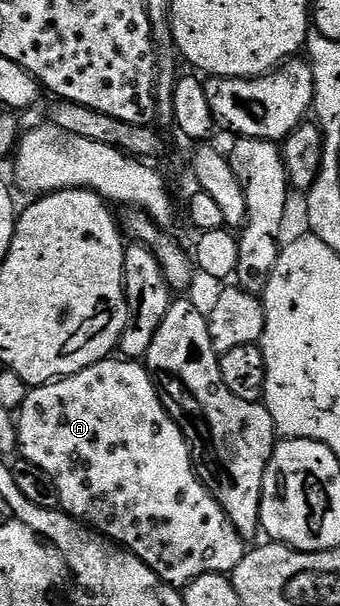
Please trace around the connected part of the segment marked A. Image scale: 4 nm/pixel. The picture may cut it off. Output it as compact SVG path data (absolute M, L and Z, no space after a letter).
M109 359L99 361L76 373L72 377L61 377L58 381L49 381L47 385L38 385L27 390L24 402L18 412L18 428L20 431L19 452L23 460L34 463L34 467L42 467L54 483L58 483L58 495L60 496L60 509L69 517L75 517L85 526L91 527L101 537L125 548L132 553L150 571L154 571L167 585L173 587L187 586L189 581L201 577L207 573L231 574L234 567L244 558L246 552L245 538L232 526L230 519L222 511L222 507L210 495L210 491L200 481L196 474L196 467L192 464L192 451L188 447L188 441L182 435L182 431L174 423L174 419L164 410L160 401L160 392L156 389L156 382L152 380L151 373L139 360L136 359Z

